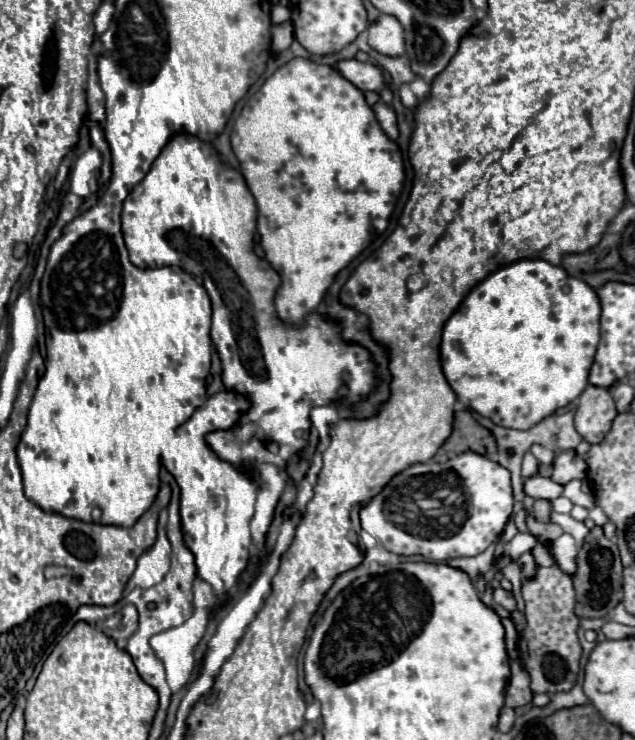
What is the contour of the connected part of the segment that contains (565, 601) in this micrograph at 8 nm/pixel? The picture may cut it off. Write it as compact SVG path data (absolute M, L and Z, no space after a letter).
M536 566L534 578L522 578L522 596L526 602L526 628L520 632L518 648L520 648L520 662L530 674L530 688L532 692L556 694L566 692L576 684L582 646L578 642L578 616L574 614L574 588L570 576L566 576L558 566L542 568Z

